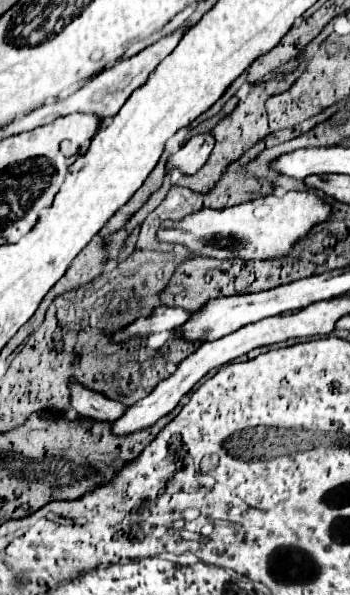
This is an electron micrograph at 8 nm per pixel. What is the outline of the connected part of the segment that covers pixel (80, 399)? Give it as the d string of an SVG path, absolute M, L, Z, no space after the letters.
M71 381L71 409L81 417L91 417L95 421L115 423L125 413L125 405L113 399L107 399L101 393L89 391L83 385Z

